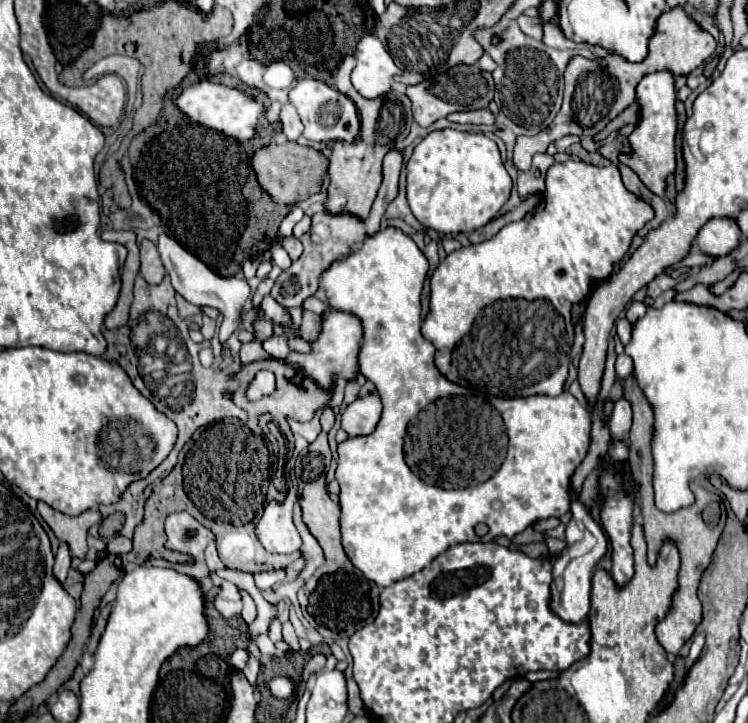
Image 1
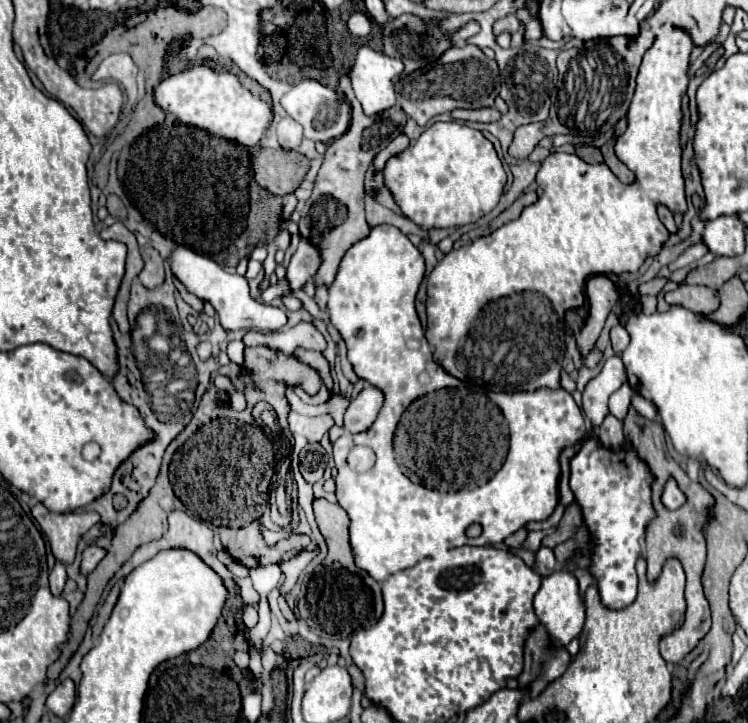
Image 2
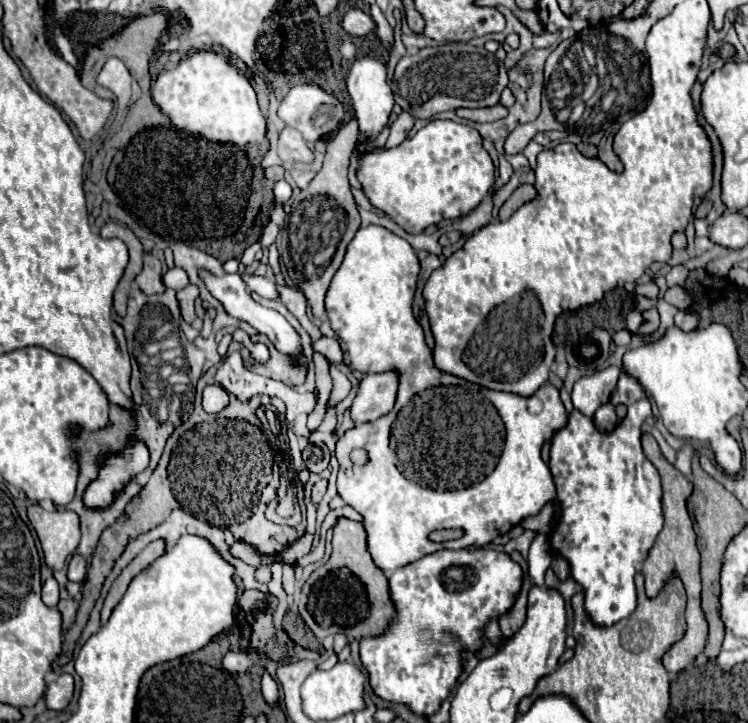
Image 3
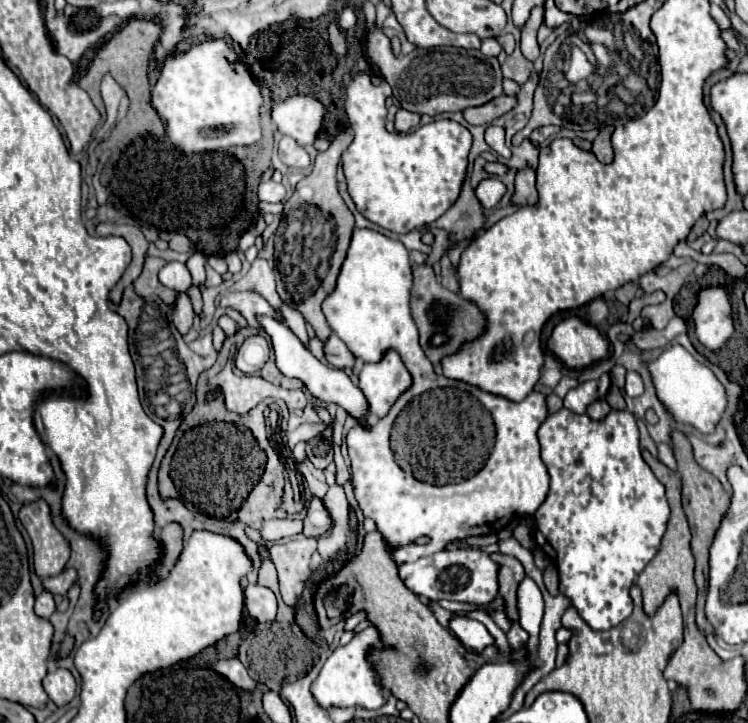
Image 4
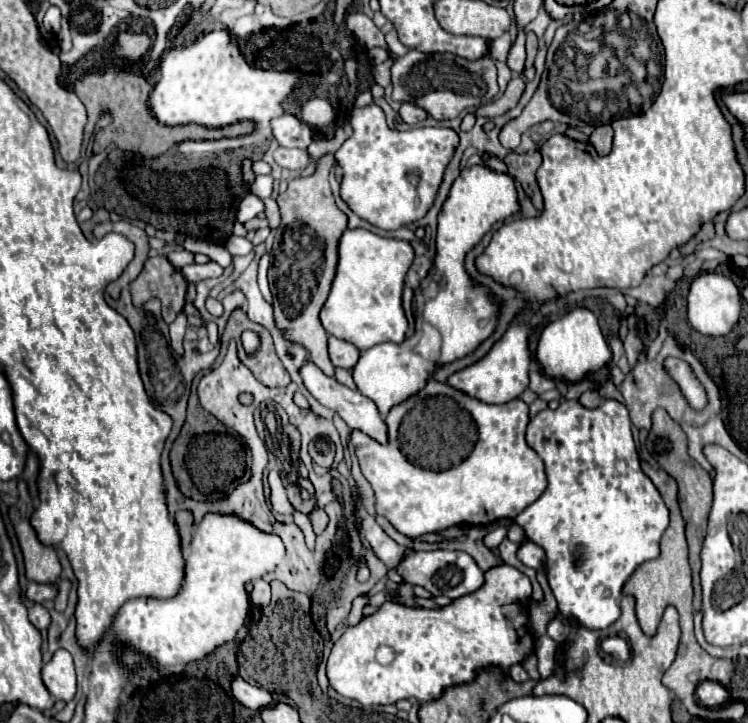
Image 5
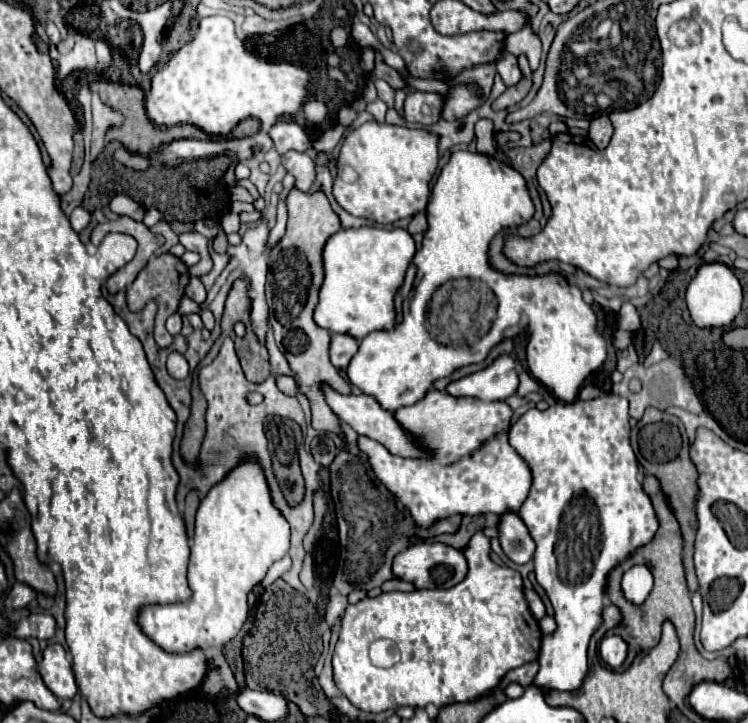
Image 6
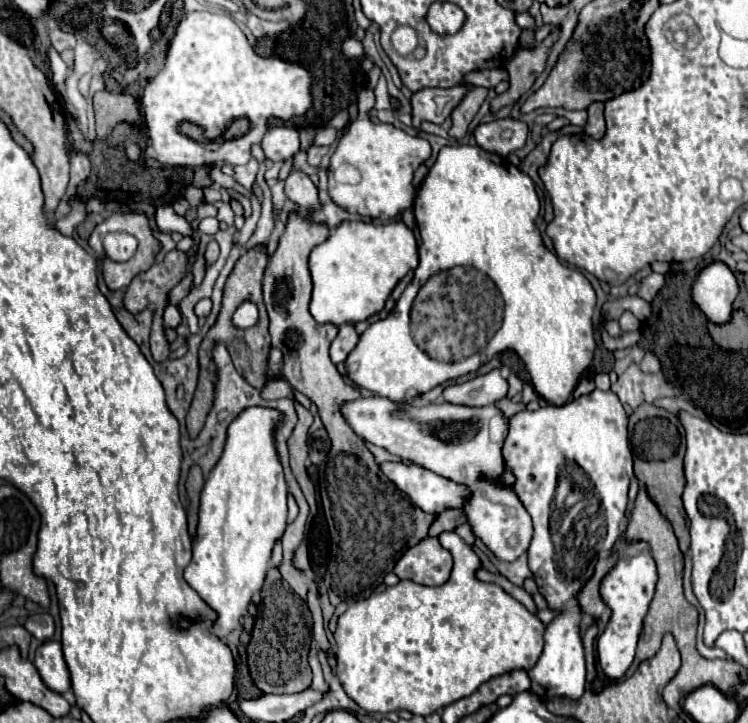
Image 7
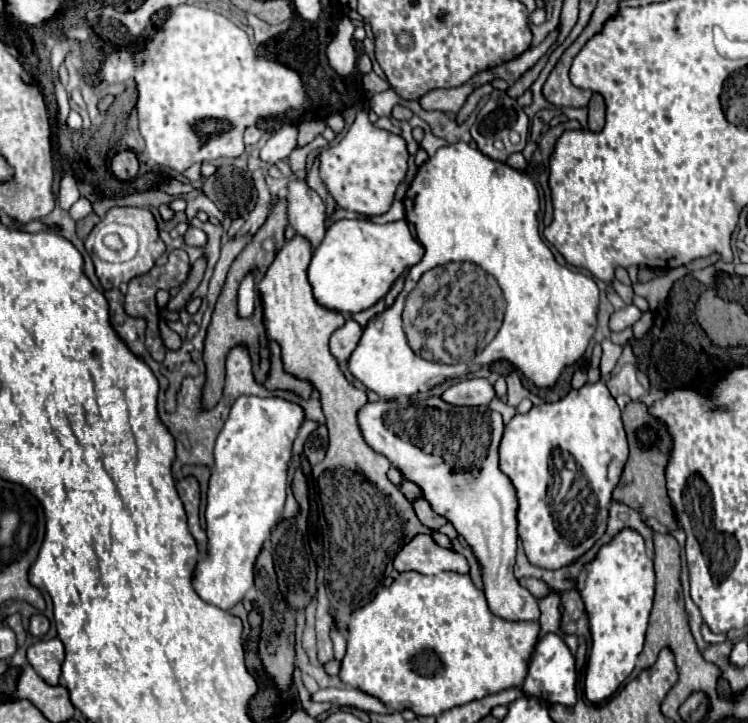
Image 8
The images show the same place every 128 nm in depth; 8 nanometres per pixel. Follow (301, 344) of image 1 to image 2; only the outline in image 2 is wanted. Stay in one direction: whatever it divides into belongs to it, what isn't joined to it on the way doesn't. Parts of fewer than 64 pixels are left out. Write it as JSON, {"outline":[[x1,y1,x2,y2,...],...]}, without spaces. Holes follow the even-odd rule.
{"outline":[[298,348,296,352,296,358,312,368,316,368,320,372,320,376,324,378,324,382,328,384,330,388,330,394,332,394,332,378,330,378,330,372,328,372,328,362,324,360,324,356,320,352,312,352,312,350,304,350,304,348]]}

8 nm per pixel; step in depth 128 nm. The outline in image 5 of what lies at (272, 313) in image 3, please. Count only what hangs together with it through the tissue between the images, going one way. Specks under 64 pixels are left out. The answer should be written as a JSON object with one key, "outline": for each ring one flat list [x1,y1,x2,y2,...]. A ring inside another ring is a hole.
{"outline":[[306,362,306,364,300,368,300,376,302,376,304,386,308,388,308,392,310,392,322,406,334,410,352,430,360,430,360,432,368,434,370,438,378,440,380,444,388,444,388,428,386,428,384,418,380,416,376,404,374,404,370,398,362,396,358,390,346,388,346,386,340,384,336,378,326,376,326,374,324,374,318,366,314,366,312,362]]}

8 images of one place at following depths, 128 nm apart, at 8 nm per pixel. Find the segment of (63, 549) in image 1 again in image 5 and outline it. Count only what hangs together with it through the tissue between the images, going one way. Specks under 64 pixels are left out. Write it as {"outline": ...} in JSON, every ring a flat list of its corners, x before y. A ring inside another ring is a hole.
{"outline":[[35,603,32,608,28,609,28,618,40,632,48,630,52,622,49,611,42,608,39,603]]}

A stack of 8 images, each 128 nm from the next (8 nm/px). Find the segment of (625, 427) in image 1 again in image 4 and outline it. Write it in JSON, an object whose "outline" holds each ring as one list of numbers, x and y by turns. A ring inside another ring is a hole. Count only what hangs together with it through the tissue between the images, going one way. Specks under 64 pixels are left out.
{"outline":[[628,372,626,374,626,386,624,386,624,390,632,398,636,398,636,396,640,396,644,392,644,384,642,384,642,378,640,378,638,372]]}

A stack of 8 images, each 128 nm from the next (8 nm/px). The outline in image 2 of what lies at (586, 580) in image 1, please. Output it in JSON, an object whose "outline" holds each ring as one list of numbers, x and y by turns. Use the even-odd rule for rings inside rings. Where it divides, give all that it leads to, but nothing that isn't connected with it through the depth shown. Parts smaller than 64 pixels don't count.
{"outline":[[568,568,554,572,552,576,542,580,542,586,534,596,534,612,540,624,546,628,554,648,564,648,572,638,580,634,584,624,584,602,582,602,582,596,578,594,576,578,568,574]]}

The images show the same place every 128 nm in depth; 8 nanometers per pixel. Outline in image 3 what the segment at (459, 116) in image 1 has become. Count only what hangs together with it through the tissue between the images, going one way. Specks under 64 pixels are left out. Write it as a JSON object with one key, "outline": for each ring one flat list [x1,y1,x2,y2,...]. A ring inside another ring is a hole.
{"outline":[[496,104,492,108,480,108,480,110,468,110,468,108,460,108,456,110,456,114,464,120,472,120,472,122,494,122,500,118,508,116,508,108,502,104]]}

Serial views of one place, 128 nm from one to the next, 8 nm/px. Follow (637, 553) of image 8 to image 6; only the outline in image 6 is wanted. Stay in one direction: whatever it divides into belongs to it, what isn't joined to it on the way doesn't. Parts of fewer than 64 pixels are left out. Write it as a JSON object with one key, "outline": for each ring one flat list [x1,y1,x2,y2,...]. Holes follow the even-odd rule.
{"outline":[[636,564,624,572,620,588,622,588,622,594,628,602,632,602,634,606,640,606,648,598,653,584,654,579,650,568,644,564],[606,636,600,642,600,658,610,666,618,668,624,664,628,656,628,644,624,642,622,636]]}

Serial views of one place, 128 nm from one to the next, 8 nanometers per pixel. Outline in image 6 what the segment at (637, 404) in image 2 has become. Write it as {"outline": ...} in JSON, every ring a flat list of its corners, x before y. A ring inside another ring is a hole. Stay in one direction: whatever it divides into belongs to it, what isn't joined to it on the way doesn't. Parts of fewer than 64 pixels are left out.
{"outline":[[602,394,592,400,574,400,570,404,556,402,546,410,528,410,522,414,508,432,508,440,518,456,528,464,532,472,532,488,526,502,520,506,518,514,528,526,534,542,534,574,538,584,548,594,552,608,556,630,542,638,542,648,538,656,540,670,534,676,534,682,540,690,560,690,560,692,574,692,584,682,588,672,588,658,586,648,592,632,602,622,602,606,606,602,604,586,608,572,622,562,634,548,650,542,656,534,658,520,652,510,650,498,644,494,642,484,638,482,638,462,634,450,630,446,630,424,628,424,628,400,616,394],[588,494,596,508,598,508,598,526,590,526,588,536,574,536,574,544,570,546,556,546,558,542,558,524,562,518,564,508,570,504,574,496]]}

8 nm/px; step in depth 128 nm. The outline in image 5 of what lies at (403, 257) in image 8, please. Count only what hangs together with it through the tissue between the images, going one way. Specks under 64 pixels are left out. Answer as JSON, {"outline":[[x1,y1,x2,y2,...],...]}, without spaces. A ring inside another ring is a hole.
{"outline":[[344,230,340,244,338,244,338,266,336,276,328,294,326,304,322,306,320,320,328,334,342,338,346,342,352,342,358,350,366,350,378,342,402,342,408,332,408,320,402,310,402,288,404,288,404,276,414,260,414,250,410,242,396,240,396,238,384,238,368,230]]}

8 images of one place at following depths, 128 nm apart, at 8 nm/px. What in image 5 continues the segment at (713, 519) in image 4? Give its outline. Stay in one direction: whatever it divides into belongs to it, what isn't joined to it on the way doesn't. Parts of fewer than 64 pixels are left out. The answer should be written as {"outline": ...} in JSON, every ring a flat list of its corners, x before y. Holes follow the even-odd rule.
{"outline":[[656,410,654,416,652,416,652,430,650,430,652,436,666,436,668,440,674,442,672,450,666,454,666,456,658,456,658,464,664,472,668,472,676,484,678,484,678,500,680,500,680,512,682,512,682,518,686,522,686,540,688,540,688,550,690,550,690,556,688,556,688,562,692,566,692,586,694,586,694,610,700,610,702,606,702,590,700,590,700,578,698,578,698,572,700,572,700,548,702,548,702,542,704,542,704,536,706,536,706,518,708,518,708,512,710,512,710,504,712,504,712,478,710,474,700,466,696,464,688,452,686,452,686,434,684,430,664,412,664,410]]}

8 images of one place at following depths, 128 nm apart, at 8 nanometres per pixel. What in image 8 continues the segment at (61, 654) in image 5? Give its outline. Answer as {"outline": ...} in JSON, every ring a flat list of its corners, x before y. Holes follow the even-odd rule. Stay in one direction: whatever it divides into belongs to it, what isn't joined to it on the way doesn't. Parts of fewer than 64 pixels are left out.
{"outline":[[58,638,34,642,28,648,26,658,32,664,32,668,48,684,58,684,60,682,60,668,62,668,62,662,64,662,64,646]]}

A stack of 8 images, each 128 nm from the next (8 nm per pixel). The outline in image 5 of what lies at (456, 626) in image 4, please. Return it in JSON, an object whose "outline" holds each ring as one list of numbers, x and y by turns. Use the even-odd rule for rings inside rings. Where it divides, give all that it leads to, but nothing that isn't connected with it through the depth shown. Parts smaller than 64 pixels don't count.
{"outline":[[498,564,484,572,484,584,476,592,460,596,452,600,452,604,442,608,416,608,386,600,374,614,362,616,360,624,348,626,340,640,334,644,328,658,328,682,338,694,370,706,396,704,404,698,414,698,418,702,436,700,436,696,440,696,440,692,444,692,448,684,470,684,472,680,476,680,476,674,488,666,498,668,508,678,510,666,524,662,524,658,530,656,536,646,536,636,532,632,524,604,530,594,532,586,528,576,512,566],[378,644,388,644,398,652,396,660,390,666,380,666,374,660]]}

